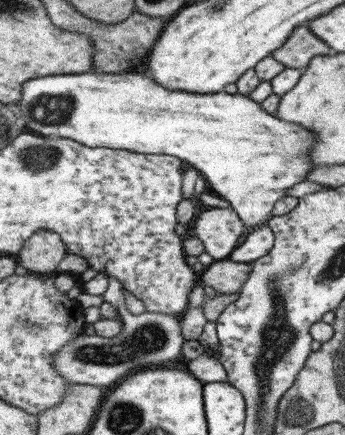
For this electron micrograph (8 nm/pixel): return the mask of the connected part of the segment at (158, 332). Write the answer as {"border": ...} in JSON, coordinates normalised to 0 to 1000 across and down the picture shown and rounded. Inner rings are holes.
{"border":[[[368,713],[365,743],[354,745],[354,761],[342,770],[284,775],[278,768],[249,770],[238,759],[162,807],[148,834],[171,864],[200,880],[301,894],[383,855],[458,844],[464,834],[499,834],[522,816],[530,782],[516,729],[423,715],[377,724]]]}

